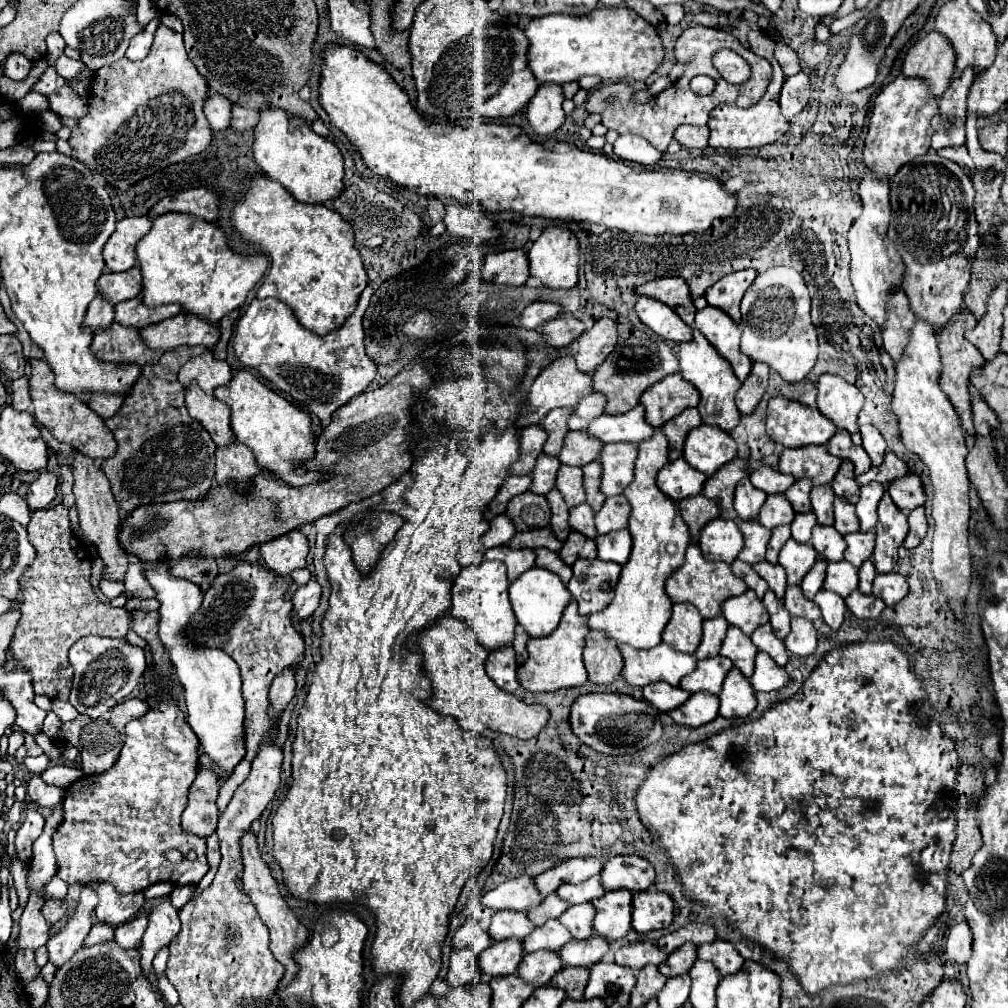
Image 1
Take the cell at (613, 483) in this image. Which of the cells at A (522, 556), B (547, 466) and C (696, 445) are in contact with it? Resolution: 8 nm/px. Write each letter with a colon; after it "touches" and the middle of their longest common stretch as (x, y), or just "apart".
A: apart
B: apart
C: apart

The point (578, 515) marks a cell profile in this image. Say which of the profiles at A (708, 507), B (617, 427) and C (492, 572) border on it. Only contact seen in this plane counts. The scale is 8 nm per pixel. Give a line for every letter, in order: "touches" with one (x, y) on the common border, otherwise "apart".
A: apart
B: apart
C: apart

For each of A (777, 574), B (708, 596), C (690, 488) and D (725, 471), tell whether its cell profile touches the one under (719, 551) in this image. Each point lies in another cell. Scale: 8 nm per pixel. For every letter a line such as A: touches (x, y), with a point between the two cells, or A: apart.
A: apart
B: touches (709, 559)
C: apart
D: touches (728, 518)

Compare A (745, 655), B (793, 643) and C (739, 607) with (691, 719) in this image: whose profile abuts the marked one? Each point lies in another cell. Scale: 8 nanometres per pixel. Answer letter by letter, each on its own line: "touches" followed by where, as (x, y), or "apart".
A: apart
B: apart
C: apart

